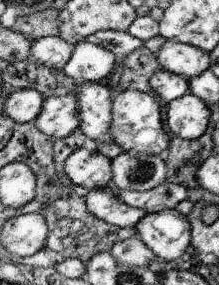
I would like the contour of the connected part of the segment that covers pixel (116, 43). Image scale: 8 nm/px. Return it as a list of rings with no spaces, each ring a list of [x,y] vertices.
[[[101,30],[89,37],[85,41],[91,42],[107,48],[118,62],[124,60],[130,53],[143,46],[144,41],[131,35],[128,31]]]

